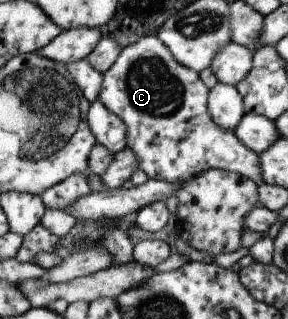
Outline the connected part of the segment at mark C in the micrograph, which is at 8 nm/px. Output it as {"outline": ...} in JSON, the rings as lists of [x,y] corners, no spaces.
{"outline":[[[156,35],[143,36],[134,44],[121,48],[115,62],[101,75],[98,102],[125,124],[125,146],[136,155],[137,168],[148,179],[180,183],[208,169],[218,169],[238,173],[257,186],[264,183],[258,155],[248,150],[233,132],[222,130],[211,121],[207,111],[209,89],[200,81],[195,70],[186,68],[173,59]]]}

